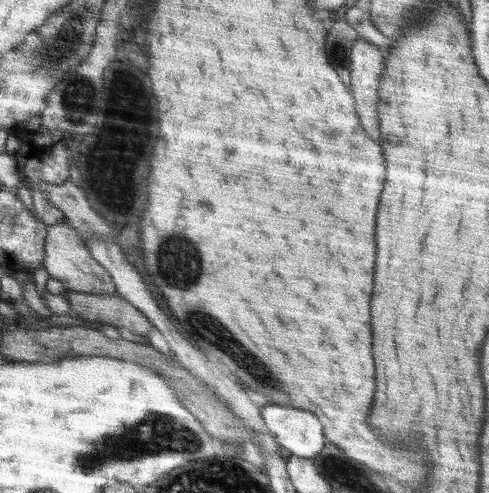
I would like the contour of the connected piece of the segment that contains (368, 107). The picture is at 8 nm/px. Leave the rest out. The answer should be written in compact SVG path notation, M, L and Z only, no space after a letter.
M360 38L354 42L350 51L350 76L352 76L350 92L356 100L356 114L360 116L360 124L364 126L366 134L372 140L380 140L380 130L378 130L380 120L376 114L376 106L378 106L378 81L384 71L384 62L386 62L386 57L378 50L378 46Z

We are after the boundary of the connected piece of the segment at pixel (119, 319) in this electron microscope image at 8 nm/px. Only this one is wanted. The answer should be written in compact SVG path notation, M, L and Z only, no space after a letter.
M72 290L62 292L72 310L83 320L100 320L114 326L124 326L136 334L147 335L154 325L150 319L118 294L88 294Z

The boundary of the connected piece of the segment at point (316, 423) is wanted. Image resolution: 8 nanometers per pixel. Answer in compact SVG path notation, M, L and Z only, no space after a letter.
M271 404L260 407L262 420L274 442L300 458L318 456L327 440L324 427L314 413L289 406Z

